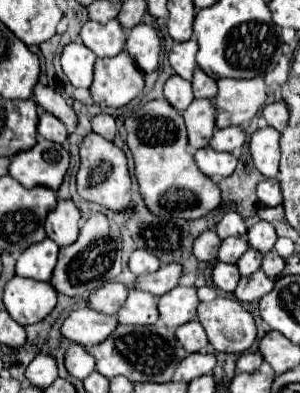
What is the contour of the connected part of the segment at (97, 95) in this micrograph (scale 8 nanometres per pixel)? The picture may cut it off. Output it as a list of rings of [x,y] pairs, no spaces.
[[[126,51],[110,59],[96,59],[90,93],[94,103],[106,107],[124,107],[144,89],[144,73],[134,67]]]

